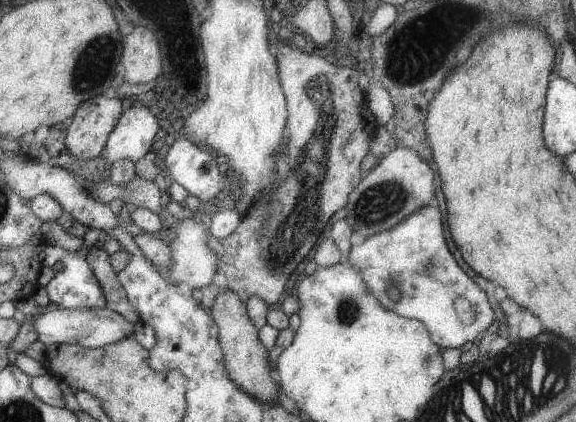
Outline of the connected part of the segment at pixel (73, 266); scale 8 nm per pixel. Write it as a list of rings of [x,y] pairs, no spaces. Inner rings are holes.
[[[47,245],[42,248],[38,255],[38,264],[55,264],[61,270],[57,272],[44,286],[47,298],[51,304],[55,304],[57,308],[65,310],[69,309],[97,309],[105,306],[105,297],[91,268],[85,262],[86,248],[77,249],[74,252],[68,252],[61,247]]]

